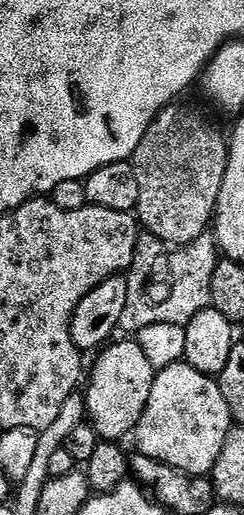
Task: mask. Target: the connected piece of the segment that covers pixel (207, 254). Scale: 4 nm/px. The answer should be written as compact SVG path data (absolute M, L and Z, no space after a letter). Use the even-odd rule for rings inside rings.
M206 233L193 240L191 243L180 246L168 256L169 261L169 277L173 281L177 281L181 277L181 273L185 273L185 289L179 295L179 301L173 301L169 304L156 301L149 313L149 305L145 305L145 301L137 301L141 305L133 305L133 293L131 299L127 299L126 308L123 309L123 314L120 318L119 329L122 332L127 332L127 335L136 335L143 329L147 329L150 325L155 324L179 324L185 326L191 322L199 312L204 311L210 306L211 297L211 278L213 271L219 260L219 248L212 234ZM133 307L139 307L139 311L133 311Z

